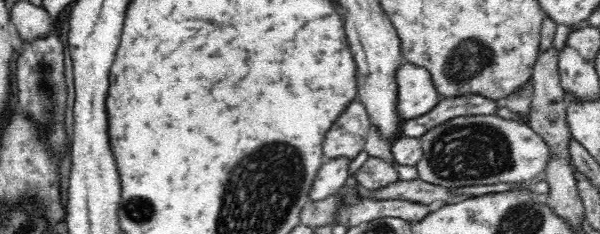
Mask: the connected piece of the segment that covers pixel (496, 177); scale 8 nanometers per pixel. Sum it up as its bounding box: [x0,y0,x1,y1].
[415,115,552,189]

